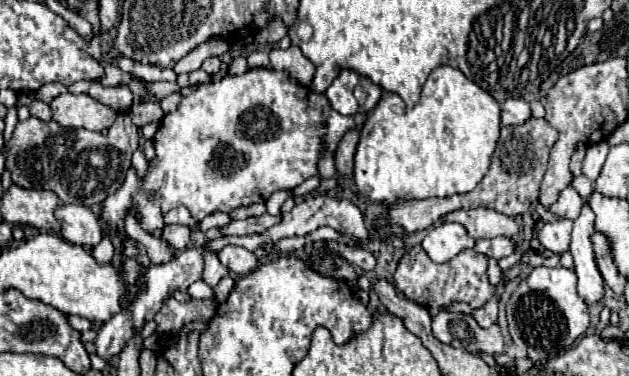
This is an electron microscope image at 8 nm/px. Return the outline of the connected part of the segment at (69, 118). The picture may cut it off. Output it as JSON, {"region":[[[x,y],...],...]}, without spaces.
{"region":[[[63,93],[51,101],[53,121],[57,121],[61,127],[71,129],[89,129],[89,131],[103,131],[109,129],[111,123],[117,117],[117,111],[111,107],[91,99],[89,95],[71,95]]]}

